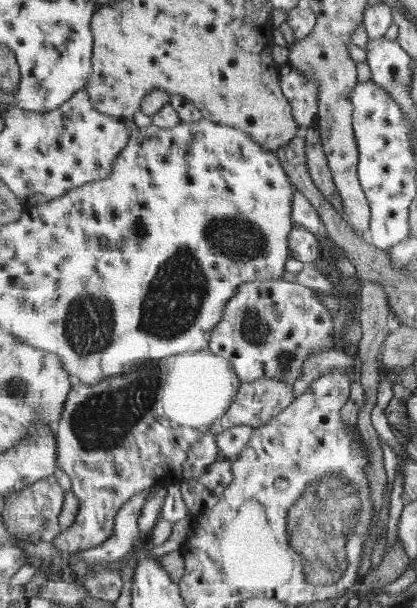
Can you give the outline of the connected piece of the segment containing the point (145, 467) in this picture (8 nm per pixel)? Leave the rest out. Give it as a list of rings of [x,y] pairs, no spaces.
[[[209,349],[148,362],[143,369],[94,385],[75,381],[62,419],[55,428],[57,465],[71,478],[72,490],[80,498],[80,511],[76,523],[62,531],[60,539],[56,539],[58,549],[74,554],[100,547],[114,535],[119,511],[134,496],[157,485],[180,484],[189,451],[230,410],[240,387],[241,380],[233,364]]]

